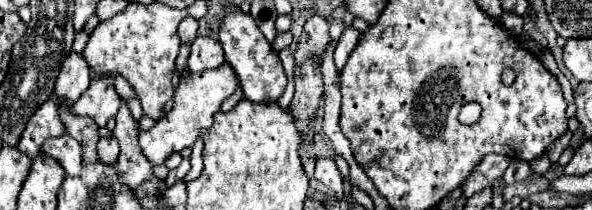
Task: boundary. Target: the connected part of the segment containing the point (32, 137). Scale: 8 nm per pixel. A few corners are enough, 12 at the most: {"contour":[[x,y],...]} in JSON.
{"contour":[[47,100],[27,122],[17,148],[29,158],[45,138],[61,136],[55,100]]}

